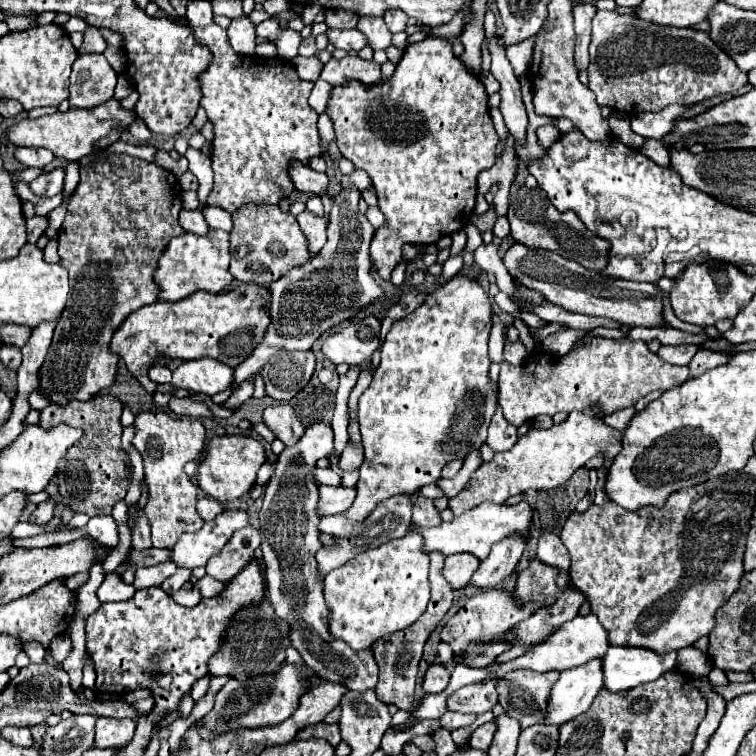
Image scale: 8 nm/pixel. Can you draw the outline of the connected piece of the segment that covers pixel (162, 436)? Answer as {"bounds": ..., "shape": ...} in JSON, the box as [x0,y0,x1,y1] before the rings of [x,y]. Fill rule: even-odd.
{"bounds":[133,410,205,548],"shape":[[[151,410],[137,414],[135,426],[137,426],[137,434],[135,434],[133,444],[139,450],[139,454],[143,456],[145,486],[147,486],[147,492],[149,492],[149,500],[147,500],[147,506],[143,508],[143,512],[147,516],[147,520],[149,520],[149,526],[151,526],[153,546],[155,548],[173,548],[181,534],[197,532],[203,526],[203,518],[199,516],[199,512],[195,508],[195,504],[197,504],[197,486],[185,474],[183,466],[203,452],[205,428],[195,418],[171,418],[167,412],[151,412]]]}

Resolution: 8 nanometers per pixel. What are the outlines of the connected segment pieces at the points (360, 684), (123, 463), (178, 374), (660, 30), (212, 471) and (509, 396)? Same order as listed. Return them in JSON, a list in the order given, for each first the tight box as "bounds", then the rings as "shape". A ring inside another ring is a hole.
[{"bounds":[259,422,377,692],"shape":[[[313,422],[307,426],[305,434],[299,438],[299,442],[293,448],[285,448],[275,464],[275,474],[271,476],[271,480],[265,484],[265,492],[263,492],[263,506],[259,510],[259,522],[261,522],[261,552],[263,552],[263,562],[265,562],[265,576],[267,576],[267,598],[275,610],[275,616],[283,622],[289,624],[289,640],[291,646],[297,648],[297,652],[301,654],[301,658],[305,660],[305,664],[309,664],[309,668],[313,668],[321,678],[327,678],[331,682],[347,682],[349,690],[357,690],[357,692],[365,692],[365,690],[373,690],[377,686],[377,664],[373,662],[373,652],[355,652],[351,648],[347,648],[347,644],[343,644],[341,640],[331,638],[329,630],[327,630],[327,622],[325,622],[325,600],[323,600],[323,580],[319,576],[317,570],[317,560],[315,554],[323,548],[319,536],[319,522],[321,516],[317,512],[319,506],[319,486],[313,478],[313,470],[317,468],[317,460],[319,458],[329,458],[333,452],[333,428],[327,422]]]},{"bounds":[39,394,131,516],"shape":[[[97,394],[87,402],[69,400],[65,406],[49,404],[41,410],[39,424],[43,424],[43,428],[69,424],[85,432],[85,438],[73,444],[63,458],[63,464],[59,464],[59,492],[63,496],[63,504],[67,504],[73,512],[85,512],[89,516],[111,514],[113,504],[127,492],[131,466],[121,448],[121,408],[123,404],[119,398],[111,394]]]},{"bounds":[171,358,233,394],"shape":[[[211,358],[183,362],[173,370],[171,384],[175,388],[187,388],[203,394],[217,394],[233,384],[233,370]]]},{"bounds":[589,10,747,114],"shape":[[[597,10],[593,16],[593,42],[589,46],[589,54],[589,88],[595,92],[597,104],[625,114],[645,110],[659,112],[671,104],[697,104],[717,94],[735,94],[747,84],[747,74],[739,72],[737,64],[709,38],[709,32],[695,28],[659,26],[633,14]]]},{"bounds":[199,434,267,502],"shape":[[[245,434],[215,436],[205,450],[205,462],[199,466],[199,488],[219,502],[231,502],[245,496],[257,478],[259,468],[267,460],[265,448],[257,438]]]},{"bounds":[488,314,689,426],"shape":[[[493,314],[491,332],[488,343],[488,354],[491,362],[501,366],[499,372],[499,404],[503,408],[505,420],[513,426],[521,426],[525,420],[533,420],[539,414],[557,414],[557,412],[571,412],[583,410],[593,406],[595,402],[601,404],[605,414],[615,410],[635,406],[635,402],[647,396],[653,390],[669,390],[681,386],[689,378],[687,366],[675,366],[669,362],[659,360],[653,352],[649,352],[647,344],[637,340],[607,340],[607,338],[593,338],[589,344],[583,344],[571,350],[567,356],[553,360],[543,352],[533,352],[529,360],[517,368],[503,360],[504,324],[497,314]]]}]

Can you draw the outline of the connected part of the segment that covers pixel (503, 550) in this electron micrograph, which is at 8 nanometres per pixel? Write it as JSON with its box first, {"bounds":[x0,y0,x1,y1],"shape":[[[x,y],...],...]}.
{"bounds":[471,536,525,590],"shape":[[[511,536],[507,540],[501,540],[499,544],[495,544],[495,548],[491,548],[491,554],[487,556],[487,560],[483,560],[481,566],[477,568],[477,572],[473,574],[471,584],[481,590],[495,588],[519,564],[523,546],[525,546],[523,538],[517,538],[517,536]]]}

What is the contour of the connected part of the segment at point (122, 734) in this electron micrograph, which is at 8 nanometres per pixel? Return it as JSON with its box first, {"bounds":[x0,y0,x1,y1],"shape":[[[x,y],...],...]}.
{"bounds":[95,718,135,748],"shape":[[[99,718],[95,726],[97,748],[121,748],[135,732],[133,718]]]}

